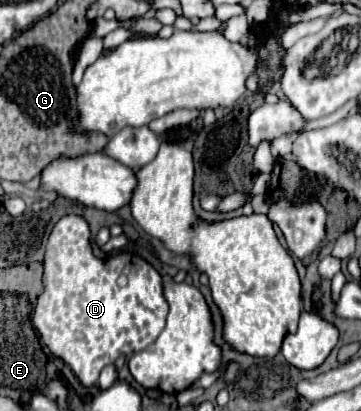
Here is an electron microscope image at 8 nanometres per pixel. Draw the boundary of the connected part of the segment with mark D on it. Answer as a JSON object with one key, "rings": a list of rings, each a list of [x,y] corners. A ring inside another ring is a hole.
{"rings":[[[64,215],[54,225],[46,243],[42,281],[44,291],[36,299],[32,311],[32,327],[44,345],[48,345],[50,353],[60,357],[60,361],[64,361],[86,387],[96,383],[102,367],[114,363],[122,355],[132,355],[140,349],[148,349],[148,345],[152,345],[152,341],[156,341],[160,335],[160,329],[164,329],[168,305],[162,295],[162,277],[152,265],[132,253],[120,253],[106,261],[98,259],[92,251],[88,221],[80,215]],[[120,275],[126,277],[128,285],[118,285]]]}

